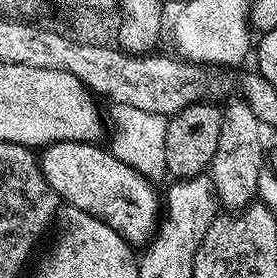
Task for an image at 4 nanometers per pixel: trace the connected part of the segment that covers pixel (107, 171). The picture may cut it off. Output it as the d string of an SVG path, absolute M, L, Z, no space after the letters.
M66 139L60 143L46 144L41 151L43 176L59 194L60 200L69 200L70 206L80 207L90 215L105 220L128 240L135 241L138 235L150 236L161 218L161 195L160 192L159 195L155 192L156 184L140 168L118 159L106 146L98 147L99 145L95 141L83 143L79 139Z

